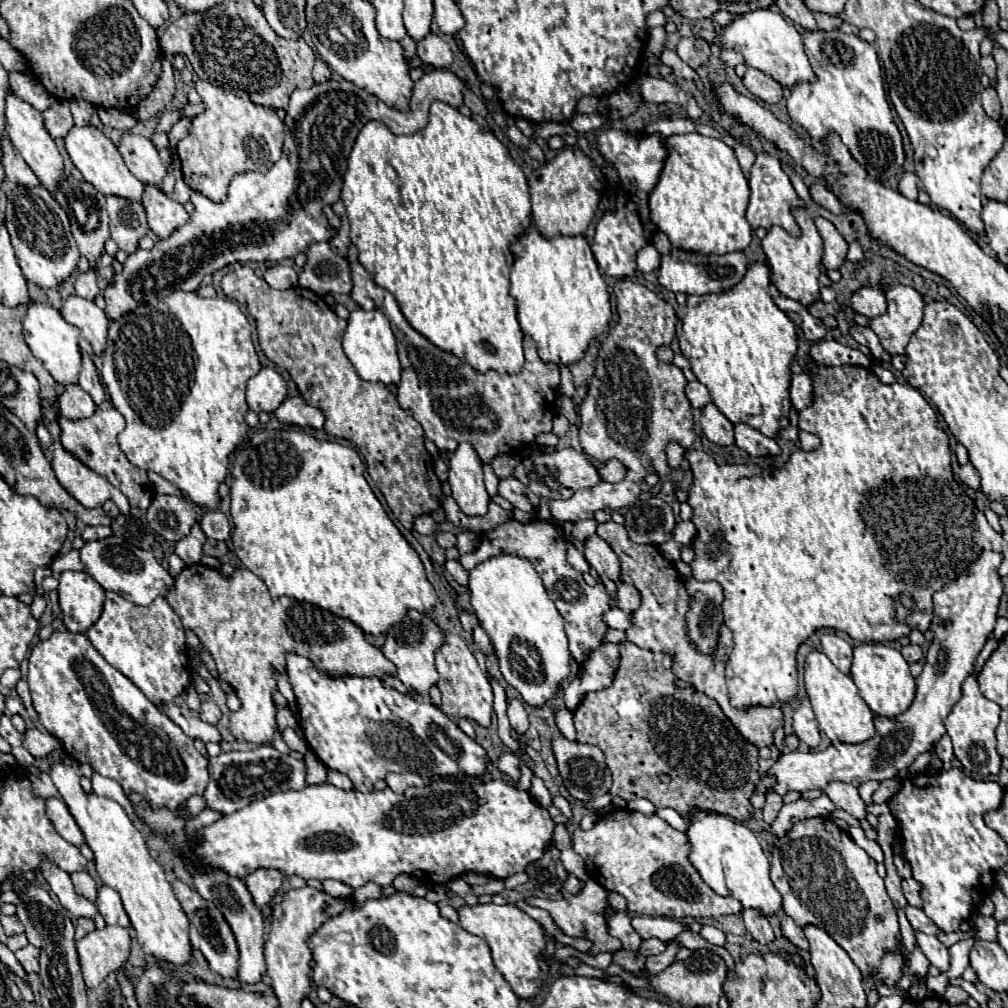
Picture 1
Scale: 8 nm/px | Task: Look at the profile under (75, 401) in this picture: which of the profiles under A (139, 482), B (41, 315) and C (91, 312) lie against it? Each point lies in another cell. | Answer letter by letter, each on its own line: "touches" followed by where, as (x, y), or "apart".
A: touches (77, 418)
B: touches (68, 383)
C: apart

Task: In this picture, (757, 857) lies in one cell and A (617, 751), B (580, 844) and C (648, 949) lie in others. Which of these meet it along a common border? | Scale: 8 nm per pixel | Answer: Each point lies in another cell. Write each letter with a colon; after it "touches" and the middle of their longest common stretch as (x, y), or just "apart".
A: touches (705, 809)
B: touches (703, 879)
C: apart

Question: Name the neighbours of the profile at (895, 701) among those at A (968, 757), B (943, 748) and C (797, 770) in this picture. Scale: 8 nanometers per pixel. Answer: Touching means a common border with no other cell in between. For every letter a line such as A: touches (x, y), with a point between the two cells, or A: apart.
A: apart
B: apart
C: touches (906, 709)

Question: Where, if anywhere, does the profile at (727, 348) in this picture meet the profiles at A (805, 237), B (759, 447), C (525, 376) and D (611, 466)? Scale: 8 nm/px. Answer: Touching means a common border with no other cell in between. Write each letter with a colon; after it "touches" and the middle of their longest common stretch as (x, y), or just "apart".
A: touches (770, 271)
B: touches (755, 429)
C: apart
D: apart

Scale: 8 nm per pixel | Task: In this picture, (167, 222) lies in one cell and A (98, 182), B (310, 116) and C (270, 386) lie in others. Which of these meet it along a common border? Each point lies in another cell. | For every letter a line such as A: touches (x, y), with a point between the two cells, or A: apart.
A: touches (142, 192)
B: touches (177, 227)
C: apart

